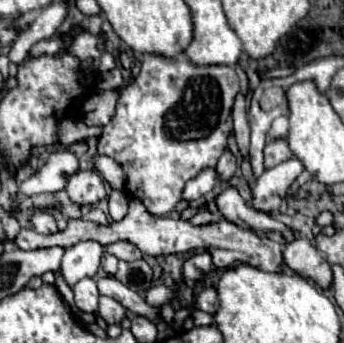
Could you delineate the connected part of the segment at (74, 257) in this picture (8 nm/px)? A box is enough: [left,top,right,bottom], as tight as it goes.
[61,240,103,286]

